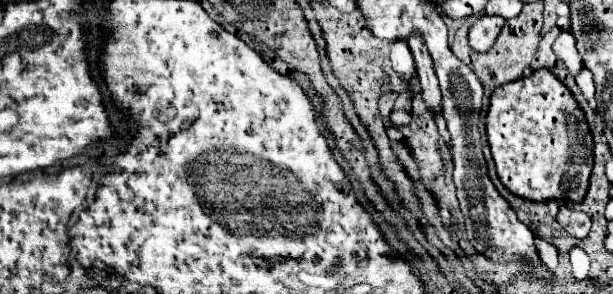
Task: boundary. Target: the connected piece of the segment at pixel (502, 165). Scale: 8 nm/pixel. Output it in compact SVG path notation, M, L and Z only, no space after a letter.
M539 69L533 71L531 77L497 87L491 95L491 107L487 113L487 139L497 175L513 195L533 201L547 201L551 197L573 203L583 201L593 167L593 139L583 111L577 107L569 89L559 79L555 79L553 73Z

